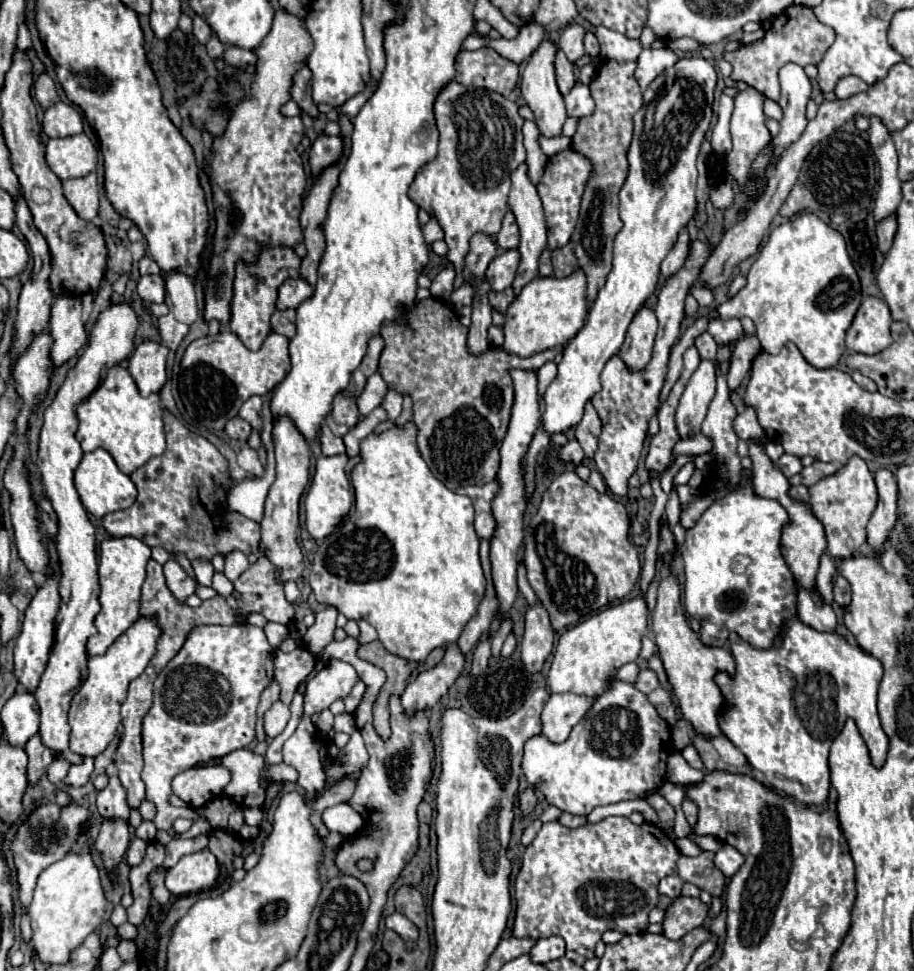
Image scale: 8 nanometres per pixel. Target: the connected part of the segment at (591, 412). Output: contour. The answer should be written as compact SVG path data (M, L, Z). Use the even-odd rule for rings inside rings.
M588 401L584 405L584 417L582 417L582 421L574 427L574 437L580 443L580 447L584 449L584 457L586 459L594 457L596 447L598 447L600 431L602 431L602 421L600 421L596 409L592 407L592 403Z

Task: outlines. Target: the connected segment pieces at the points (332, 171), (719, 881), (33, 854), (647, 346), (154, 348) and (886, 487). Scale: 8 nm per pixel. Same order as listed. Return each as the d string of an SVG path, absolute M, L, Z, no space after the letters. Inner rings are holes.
M342 137L342 143L344 143L344 153L342 157L334 163L334 165L328 165L322 173L318 173L314 177L314 185L308 193L308 197L304 199L304 205L302 205L302 215L300 215L300 227L302 227L302 233L304 233L304 245L306 245L306 257L302 259L302 267L300 267L300 277L304 281L308 281L310 285L316 283L316 271L318 271L318 263L324 255L324 233L322 233L322 225L326 221L326 215L328 215L328 205L330 205L330 199L334 195L334 189L338 187L338 175L350 155L350 137Z
M702 851L698 857L686 857L680 855L678 859L678 877L682 881L694 883L696 887L708 891L710 895L722 895L724 885L726 885L726 877L722 875L722 871L718 871L714 867L712 861L714 853Z
M56 803L50 805L42 805L38 807L26 823L22 823L16 831L16 837L12 841L12 853L14 853L14 863L16 863L16 877L18 877L18 885L20 885L20 901L24 911L28 909L30 901L32 901L32 891L36 887L36 879L40 875L42 869L46 869L50 863L62 859L66 855L66 851L70 851L74 839L76 839L76 831L78 825L82 821L90 821L90 811L70 803L68 807L58 807Z
M642 307L636 317L632 319L628 333L626 333L626 341L620 347L618 357L626 363L626 367L632 373L644 371L646 365L652 359L652 347L654 347L654 337L656 337L656 315L652 309Z
M144 341L134 349L128 371L134 377L142 397L158 393L166 383L166 355L168 347L154 341Z
M878 469L874 473L874 481L878 487L878 505L868 521L868 543L874 545L874 549L880 549L886 541L886 535L890 533L890 527L896 519L896 479L890 469Z

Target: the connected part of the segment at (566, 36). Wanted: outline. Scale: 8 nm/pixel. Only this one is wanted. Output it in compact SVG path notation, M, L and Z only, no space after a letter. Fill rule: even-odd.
M572 23L558 37L558 47L566 53L566 57L568 57L570 63L576 63L584 55L584 45L582 45L584 33L586 33L584 27Z

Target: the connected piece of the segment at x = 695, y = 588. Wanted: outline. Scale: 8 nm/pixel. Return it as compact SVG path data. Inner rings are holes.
M748 483L746 487L736 489L726 497L714 501L696 521L696 525L686 531L686 541L680 545L686 573L684 605L692 617L700 615L702 619L706 619L700 631L700 637L706 645L726 645L728 633L736 631L750 645L766 649L778 635L782 621L796 617L796 581L780 555L780 531L786 521L786 509L778 501L754 495L752 485ZM738 555L750 559L744 573L734 571L734 567L738 565Z

